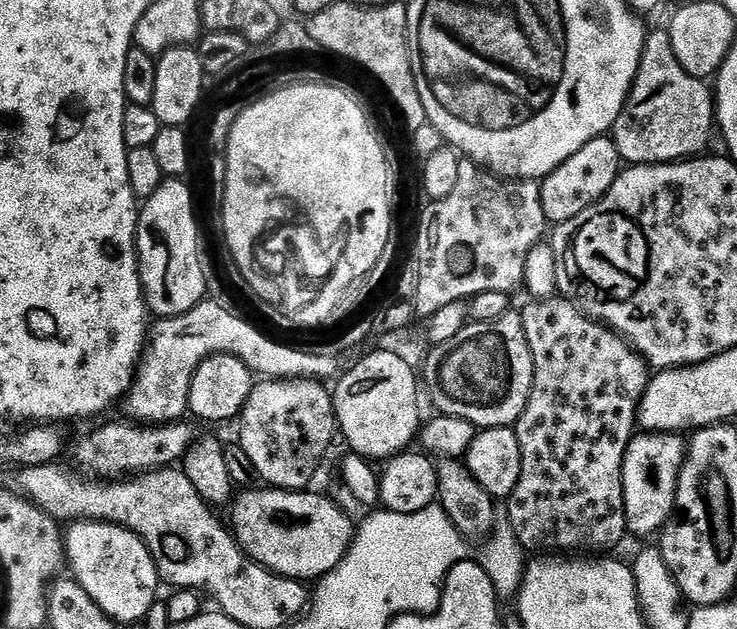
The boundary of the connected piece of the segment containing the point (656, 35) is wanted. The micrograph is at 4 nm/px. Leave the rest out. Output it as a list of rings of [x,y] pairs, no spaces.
[[[649,31],[644,37],[642,58],[628,92],[628,101],[610,133],[618,146],[621,161],[629,165],[671,164],[692,158],[707,149],[704,147],[712,132],[714,136],[713,89],[682,70],[682,62],[678,62],[678,54],[674,54],[668,31]]]

